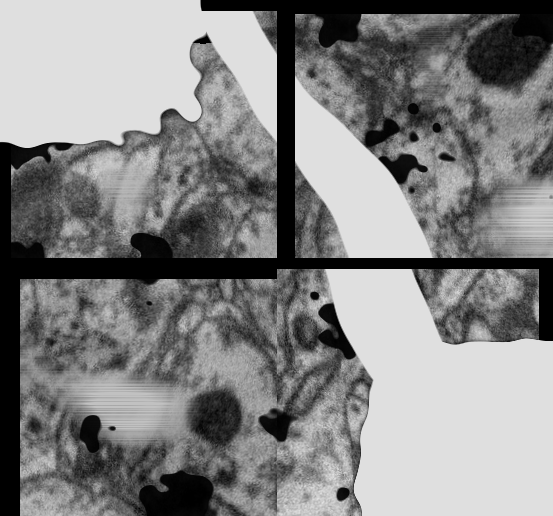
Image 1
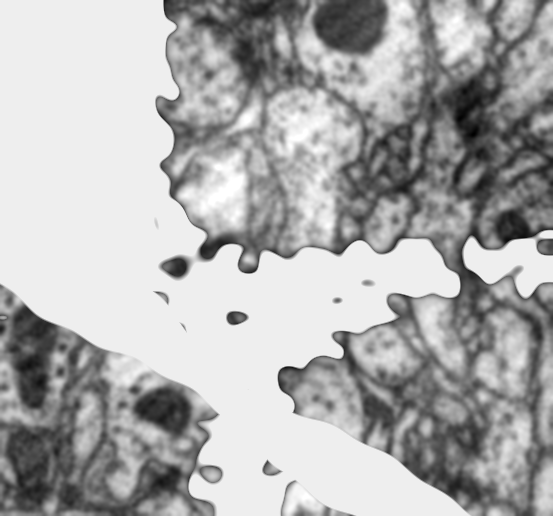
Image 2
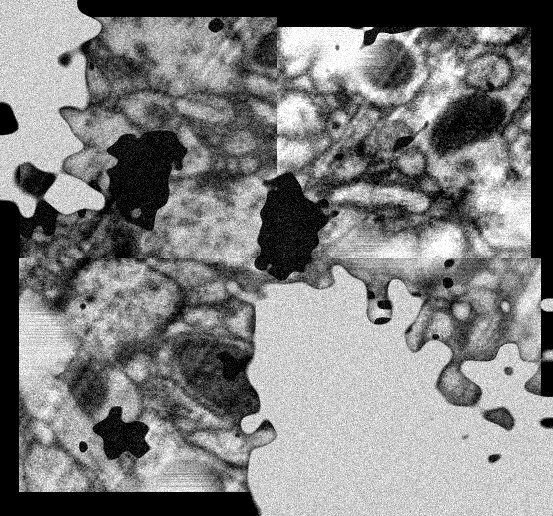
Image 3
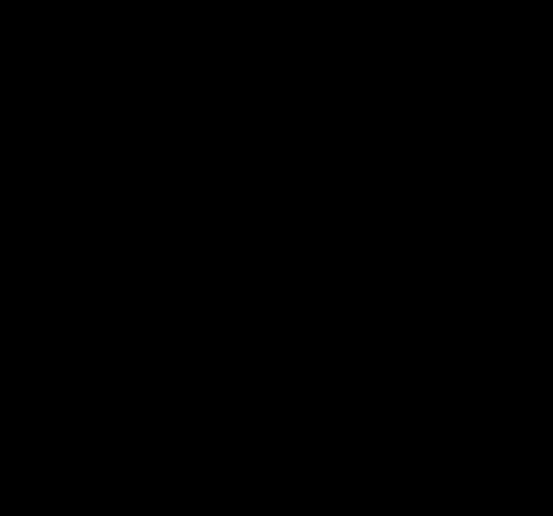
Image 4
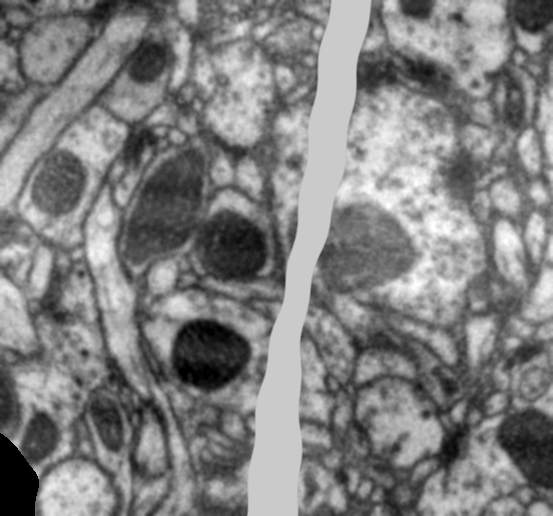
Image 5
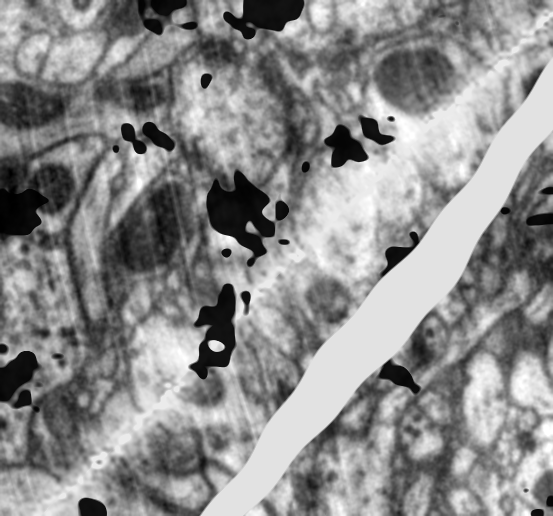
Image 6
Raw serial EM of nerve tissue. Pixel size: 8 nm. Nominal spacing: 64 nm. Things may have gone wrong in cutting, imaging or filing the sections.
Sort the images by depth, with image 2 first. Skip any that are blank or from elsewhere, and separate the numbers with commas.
2, 1, 6, 3, 5

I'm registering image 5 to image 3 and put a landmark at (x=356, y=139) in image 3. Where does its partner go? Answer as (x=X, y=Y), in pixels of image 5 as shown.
(x=537, y=348)

